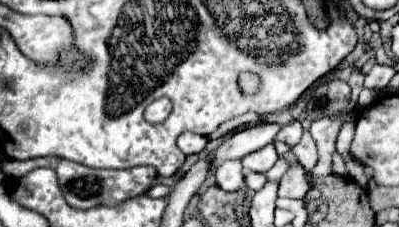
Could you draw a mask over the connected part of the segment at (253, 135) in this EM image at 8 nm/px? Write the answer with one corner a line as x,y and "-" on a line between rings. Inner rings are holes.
258,124
258,126
252,126
252,128
232,134
230,138
226,138
222,142
222,146
218,146
208,156
210,158
210,174
226,160
240,160
246,154
264,148
266,144
270,144
276,138
278,130
280,130
278,124

